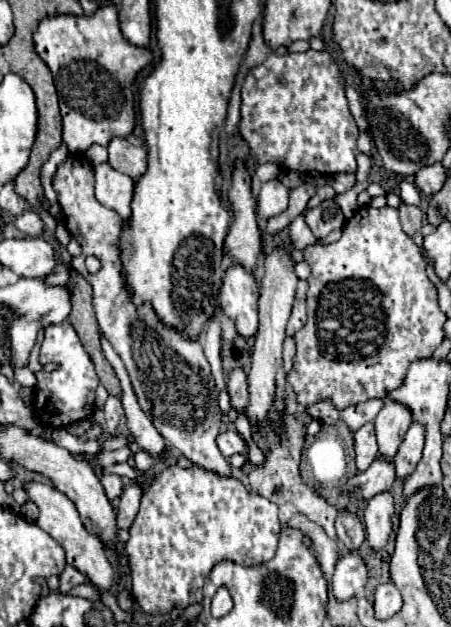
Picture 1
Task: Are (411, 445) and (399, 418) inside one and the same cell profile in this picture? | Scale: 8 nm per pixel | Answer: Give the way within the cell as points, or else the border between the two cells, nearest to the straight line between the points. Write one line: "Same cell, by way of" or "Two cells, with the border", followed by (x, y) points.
Two cells, with the border (393, 459), (408, 428), (415, 421)

